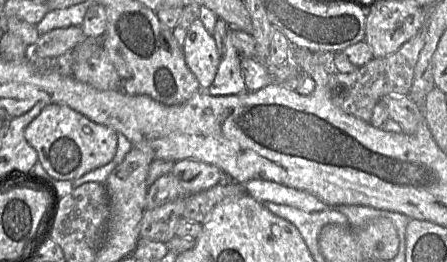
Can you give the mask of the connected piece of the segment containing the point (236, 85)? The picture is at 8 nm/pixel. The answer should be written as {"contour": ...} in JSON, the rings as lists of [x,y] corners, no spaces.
{"contour":[[[230,27],[217,73],[208,88],[208,93],[213,96],[236,95],[247,91],[240,65],[241,58],[232,44],[231,31]]]}

